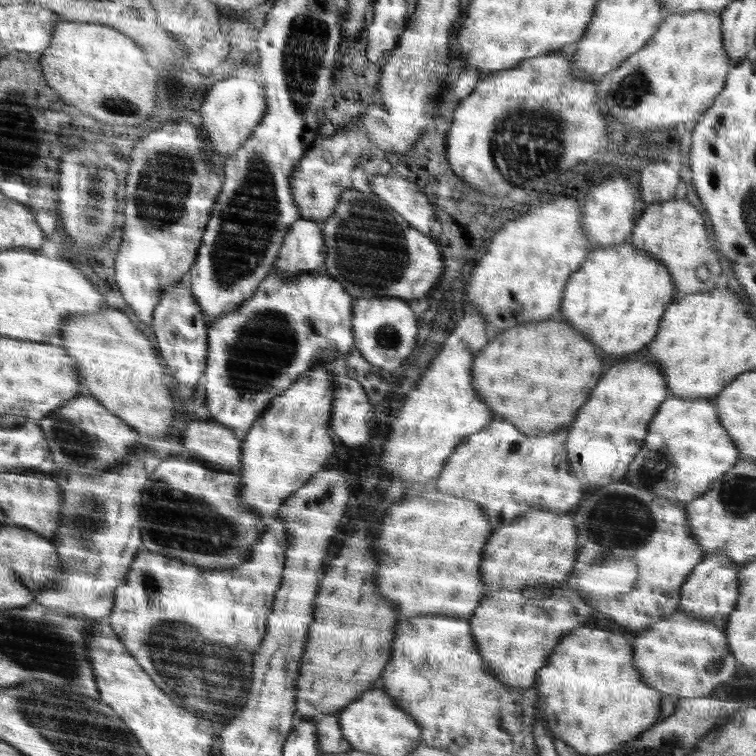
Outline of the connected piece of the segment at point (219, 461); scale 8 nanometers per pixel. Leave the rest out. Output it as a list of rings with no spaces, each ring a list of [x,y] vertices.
[[[191,421],[178,436],[188,456],[216,469],[239,472],[243,435],[224,424]]]

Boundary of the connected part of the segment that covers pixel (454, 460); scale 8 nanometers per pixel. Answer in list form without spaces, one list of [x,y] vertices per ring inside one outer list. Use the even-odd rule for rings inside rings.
[[[496,417],[492,422],[494,424],[490,424],[490,428],[486,426],[476,435],[470,435],[446,460],[437,479],[436,490],[477,501],[482,508],[485,508],[494,530],[508,526],[521,515],[533,510],[547,510],[558,515],[571,512],[581,502],[580,498],[584,496],[584,492],[576,492],[576,486],[580,486],[580,482],[576,480],[568,461],[566,442],[570,427],[567,425],[567,428],[546,432],[542,436],[526,436],[522,434],[521,429],[512,424],[512,421],[504,422]]]

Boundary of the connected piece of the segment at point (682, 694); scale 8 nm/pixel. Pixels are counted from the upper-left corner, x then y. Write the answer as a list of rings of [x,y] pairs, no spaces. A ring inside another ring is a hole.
[[[678,610],[635,637],[635,663],[639,675],[645,678],[646,685],[679,699],[708,697],[716,686],[734,676],[738,668],[726,633],[723,621],[702,621]]]

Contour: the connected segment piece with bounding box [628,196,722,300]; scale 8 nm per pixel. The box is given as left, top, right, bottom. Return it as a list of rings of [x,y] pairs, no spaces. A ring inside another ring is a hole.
[[[676,196],[664,202],[651,204],[633,228],[628,238],[637,248],[645,249],[650,256],[657,257],[672,271],[676,294],[674,300],[690,294],[698,294],[714,289],[718,276],[722,272],[718,254],[710,246],[710,230],[704,224],[700,212],[690,204],[687,198],[677,200]]]

